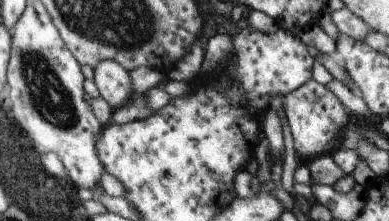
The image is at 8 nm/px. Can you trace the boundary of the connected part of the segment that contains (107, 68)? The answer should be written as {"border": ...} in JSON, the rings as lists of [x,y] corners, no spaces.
{"border":[[[105,59],[93,71],[100,96],[114,109],[130,102],[135,90],[130,72],[124,66],[116,60]]]}

